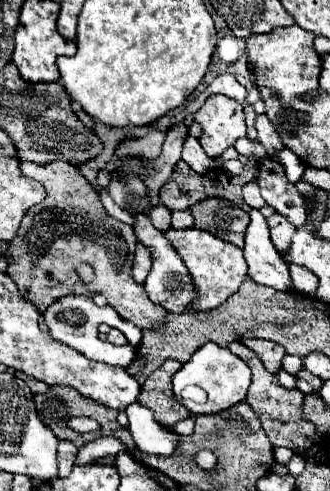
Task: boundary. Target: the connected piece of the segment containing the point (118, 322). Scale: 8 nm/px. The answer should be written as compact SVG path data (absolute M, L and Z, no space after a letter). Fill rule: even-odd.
M69 294L69 296L65 296L65 298L59 298L59 300L57 300L57 302L53 302L53 304L51 304L51 306L49 306L49 308L47 308L47 310L45 310L45 312L43 312L43 320L47 320L47 326L49 326L49 334L51 334L51 336L53 336L53 338L55 338L55 340L59 340L59 342L63 342L63 344L67 344L67 346L71 346L71 348L73 348L73 350L77 350L77 352L81 352L81 354L85 354L85 356L87 356L87 358L91 358L91 360L97 360L97 362L107 362L107 364L119 364L119 366L125 366L125 364L127 364L127 366L129 366L129 362L131 362L131 358L133 358L133 354L135 354L135 350L133 350L133 346L135 346L135 342L131 342L131 340L133 340L133 338L139 338L139 334L141 334L141 330L139 330L139 328L137 328L137 326L133 326L133 322L125 322L125 324L123 324L123 318L121 318L121 316L119 316L119 314L117 314L117 312L115 312L115 310L113 310L113 308L111 308L111 306L105 306L105 308L99 308L99 306L95 306L95 304L93 304L93 300L91 300L91 298L87 298L87 296L75 296L75 294ZM103 322L105 322L105 324L109 324L109 326L111 326L111 328L119 328L119 330L121 330L121 332L125 332L125 334L127 334L127 340L129 340L129 342L131 342L131 344L127 344L127 346L113 346L113 344L109 344L109 342L101 342L101 340L99 340L99 330L97 330L97 328L99 328L99 324L103 324Z

